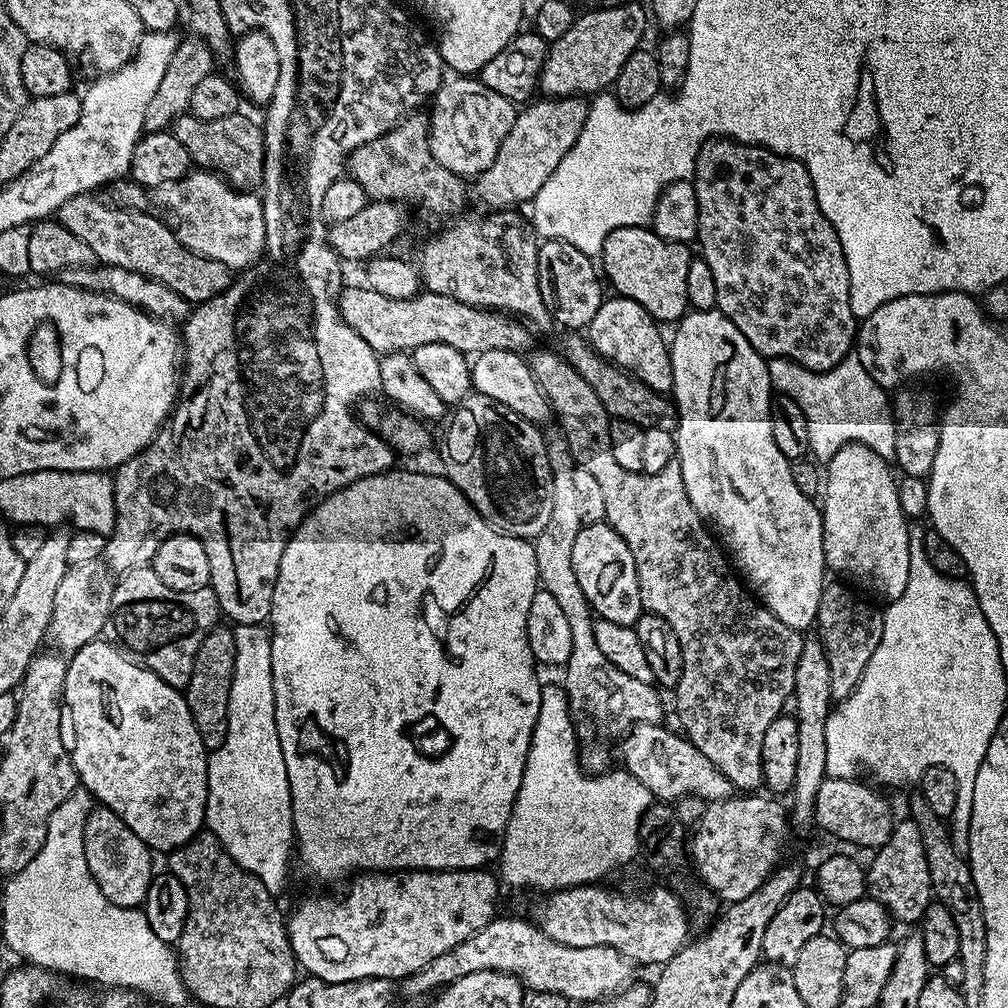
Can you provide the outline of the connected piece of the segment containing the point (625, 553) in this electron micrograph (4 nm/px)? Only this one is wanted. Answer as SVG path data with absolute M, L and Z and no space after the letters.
M606 522L585 524L578 530L578 539L574 542L574 574L578 574L582 594L599 619L627 628L635 625L642 609L634 554L630 554L630 546Z

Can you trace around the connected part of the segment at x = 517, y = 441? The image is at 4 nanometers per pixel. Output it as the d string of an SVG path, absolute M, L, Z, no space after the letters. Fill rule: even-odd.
M473 391L465 400L455 405L456 412L447 421L448 433L444 436L443 475L471 502L479 516L493 528L508 536L521 536L531 541L546 527L550 510L554 510L554 482L550 474L550 458L545 433L531 420L522 418L510 406L494 402L482 393Z

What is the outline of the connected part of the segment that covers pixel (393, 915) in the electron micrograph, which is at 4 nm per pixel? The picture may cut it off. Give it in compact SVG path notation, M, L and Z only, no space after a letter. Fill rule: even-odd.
M450 868L446 872L368 872L357 875L341 900L335 900L332 896L312 896L302 901L293 910L292 916L290 912L286 927L296 963L307 975L317 976L326 982L350 982L366 978L403 981L405 976L422 970L422 966L434 962L438 954L446 954L446 950L452 950L458 946L458 942L466 942L466 938L478 934L482 926L496 919L496 903L500 900L502 884L493 876L484 868Z

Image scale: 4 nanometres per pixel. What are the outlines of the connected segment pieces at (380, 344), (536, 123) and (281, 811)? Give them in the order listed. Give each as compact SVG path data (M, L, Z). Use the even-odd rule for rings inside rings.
M344 286L338 293L338 303L346 326L350 326L350 330L354 330L354 334L377 354L411 353L413 348L430 342L446 342L446 346L454 346L454 350L465 354L503 348L524 354L533 347L533 329L523 319L506 312L492 312L489 308L475 308L466 302L458 302L458 298L446 298L446 294L424 290L411 298L390 298L367 286Z
M562 96L559 98L540 98L537 99L535 102L529 103L527 106L521 107L519 111L517 111L514 125L510 128L510 133L506 134L506 138L503 139L502 146L499 147L498 154L495 155L494 162L491 163L491 166L488 167L486 171L481 172L480 175L478 175L478 177L475 179L475 197L477 194L479 200L484 205L486 205L487 209L490 210L502 210L505 208L512 208L515 206L520 206L516 204L520 204L522 202L524 202L524 204L529 203L533 199L533 197L536 196L538 190L540 190L542 186L545 185L546 178L548 178L550 174L552 174L554 170L558 168L558 162L560 162L562 158L566 156L566 154L573 148L574 142L578 140L578 136L582 132L582 126L585 125L586 118L588 117L588 106L589 101L587 99L578 96Z
M237 624L234 628L234 678L230 686L230 710L226 742L211 749L208 757L207 831L220 839L230 856L250 874L254 874L273 894L280 894L288 880L288 859L294 856L292 799L286 762L278 742L278 726L274 718L274 682L270 654L272 633L264 624Z

